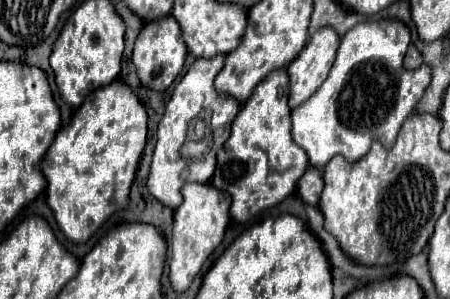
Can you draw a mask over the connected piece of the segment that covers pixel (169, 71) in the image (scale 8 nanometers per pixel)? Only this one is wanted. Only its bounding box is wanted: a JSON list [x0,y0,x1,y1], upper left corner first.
[132,16,186,92]

